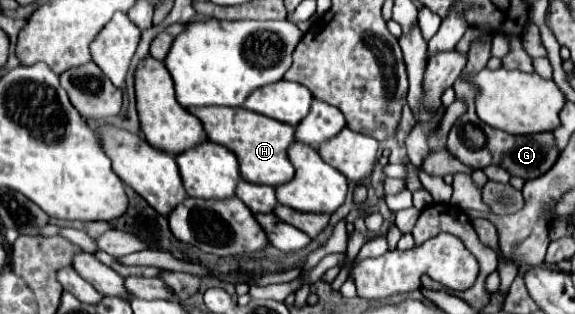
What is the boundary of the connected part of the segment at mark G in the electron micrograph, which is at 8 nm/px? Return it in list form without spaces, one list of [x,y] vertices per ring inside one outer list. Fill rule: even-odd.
[[[461,77],[457,79],[457,83],[453,85],[455,89],[455,95],[457,99],[465,101],[467,105],[467,111],[463,113],[463,117],[459,117],[459,121],[451,127],[449,131],[449,139],[447,139],[447,149],[451,149],[451,153],[467,167],[471,169],[485,169],[489,165],[499,165],[503,169],[509,171],[511,177],[521,177],[525,181],[529,179],[535,179],[543,173],[547,173],[555,161],[559,159],[559,147],[557,147],[557,141],[555,141],[555,135],[551,131],[545,131],[545,133],[535,133],[535,135],[511,135],[511,133],[505,133],[505,131],[497,131],[493,127],[489,127],[487,123],[483,123],[477,113],[475,113],[475,105],[473,105],[473,99],[475,99],[475,93],[473,89],[461,81]],[[471,123],[475,125],[477,129],[481,129],[485,133],[485,145],[483,147],[473,147],[471,143],[467,143],[465,135],[463,135],[463,127]]]

